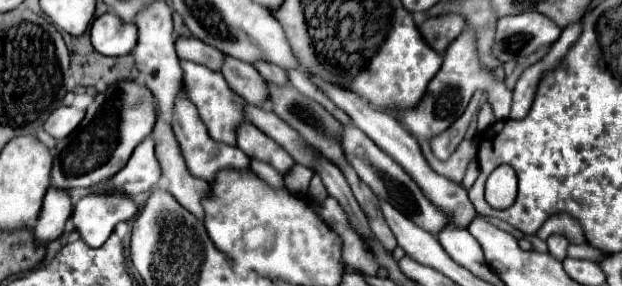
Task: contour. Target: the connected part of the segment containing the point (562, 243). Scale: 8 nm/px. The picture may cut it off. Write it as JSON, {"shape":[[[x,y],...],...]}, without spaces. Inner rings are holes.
{"shape":[[[552,235],[546,243],[548,243],[548,253],[552,257],[556,257],[558,261],[562,261],[566,257],[566,247],[570,241],[564,235]]]}

